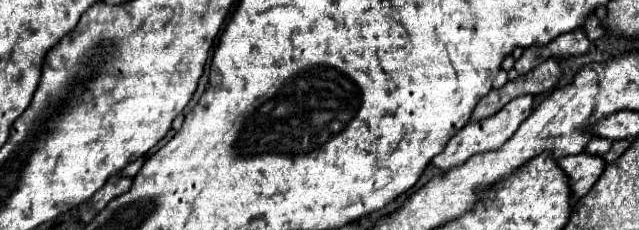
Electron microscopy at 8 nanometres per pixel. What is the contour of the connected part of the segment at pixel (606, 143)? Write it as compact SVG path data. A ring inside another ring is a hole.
M592 138L592 142L588 144L588 148L584 148L584 152L602 156L602 154L606 154L606 150L608 150L610 146L612 146L612 140L606 140L606 138Z

